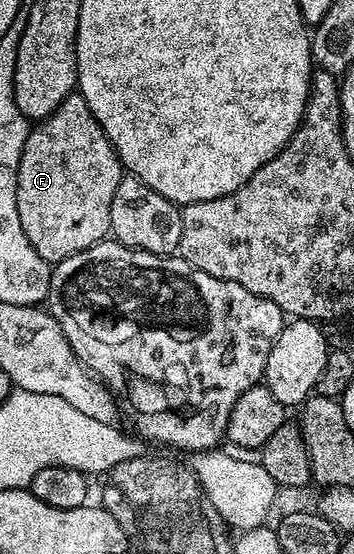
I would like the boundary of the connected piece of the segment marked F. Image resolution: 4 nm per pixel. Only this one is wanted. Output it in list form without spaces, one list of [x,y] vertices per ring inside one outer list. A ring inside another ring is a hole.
[[[78,93],[68,95],[66,101],[62,101],[62,105],[54,109],[54,113],[39,120],[28,132],[28,140],[22,149],[22,161],[18,165],[18,217],[22,220],[22,233],[30,237],[30,245],[38,249],[38,257],[42,257],[50,265],[55,265],[66,257],[74,257],[74,253],[82,253],[82,249],[92,247],[105,238],[110,231],[110,201],[114,201],[114,189],[118,189],[118,181],[123,179],[125,174],[124,168],[120,165],[120,158],[116,156],[116,151],[106,137],[102,125],[98,125],[94,113],[90,113],[90,105],[86,105],[86,101]]]

